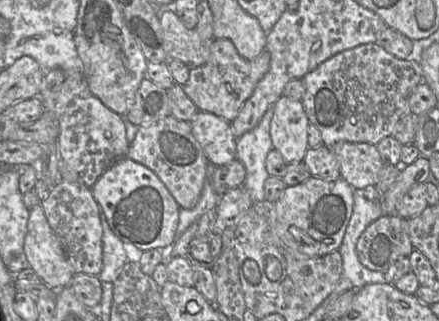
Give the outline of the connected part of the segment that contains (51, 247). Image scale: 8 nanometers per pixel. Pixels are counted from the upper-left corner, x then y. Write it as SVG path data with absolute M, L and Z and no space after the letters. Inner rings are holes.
M41 205L30 211L24 253L30 268L50 289L60 290L70 284L74 269Z

